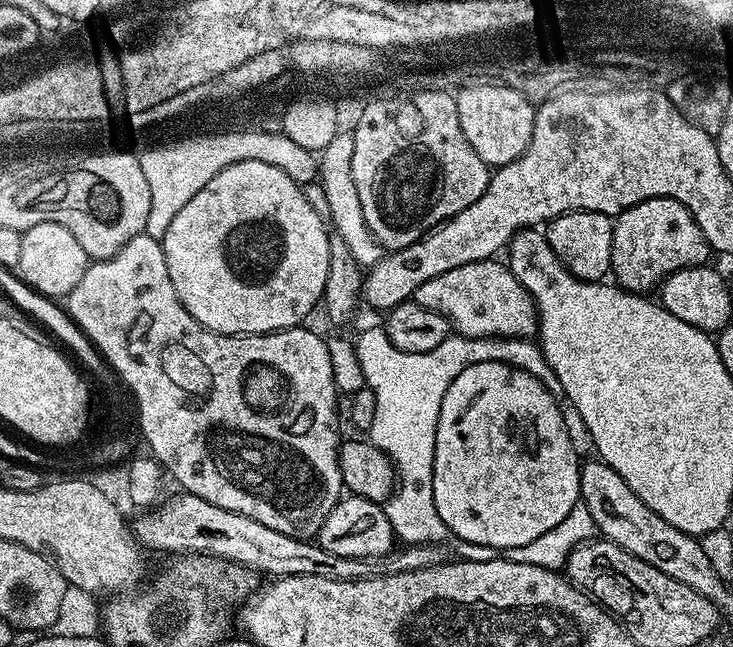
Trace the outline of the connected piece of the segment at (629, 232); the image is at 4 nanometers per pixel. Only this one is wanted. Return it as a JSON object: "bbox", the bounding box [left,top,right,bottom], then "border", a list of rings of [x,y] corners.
{"bbox":[612,196,709,293],"border":[[[669,196],[638,202],[615,217],[612,225],[612,271],[615,283],[628,292],[651,293],[666,277],[683,268],[709,263],[706,234],[682,202]]]}

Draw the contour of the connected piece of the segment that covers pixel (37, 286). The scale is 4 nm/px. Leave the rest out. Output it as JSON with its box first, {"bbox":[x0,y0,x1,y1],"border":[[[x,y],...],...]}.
{"bbox":[18,222,90,298],"border":[[[38,222],[38,226],[30,226],[22,234],[22,262],[18,275],[34,291],[49,298],[64,298],[82,282],[82,274],[86,274],[90,257],[82,246],[78,246],[78,238],[66,230],[58,222]]]}

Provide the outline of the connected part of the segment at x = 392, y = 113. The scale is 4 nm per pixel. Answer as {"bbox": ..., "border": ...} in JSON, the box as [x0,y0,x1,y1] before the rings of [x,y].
{"bbox":[351,90,490,250],"border":[[[426,90],[412,95],[392,94],[389,100],[369,99],[362,119],[359,120],[357,128],[351,133],[354,138],[353,178],[358,190],[362,214],[365,215],[366,226],[385,249],[395,250],[410,246],[415,240],[420,240],[423,236],[428,235],[433,228],[440,227],[445,220],[454,218],[462,210],[474,206],[474,202],[478,202],[478,198],[482,198],[482,194],[486,190],[490,175],[489,165],[484,164],[482,158],[478,158],[478,154],[474,154],[474,146],[470,146],[470,142],[466,142],[466,134],[462,134],[462,126],[458,122],[456,96],[451,91]]]}

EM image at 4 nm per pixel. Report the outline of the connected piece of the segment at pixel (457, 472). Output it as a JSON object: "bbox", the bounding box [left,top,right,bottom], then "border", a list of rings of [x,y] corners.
{"bbox":[434,362,581,550],"border":[[[478,362],[466,366],[454,382],[450,382],[450,390],[446,390],[446,398],[442,398],[442,410],[438,414],[438,430],[436,431],[436,445],[434,446],[434,506],[438,506],[438,518],[446,522],[449,533],[457,536],[457,541],[466,544],[486,546],[493,550],[517,548],[534,542],[534,538],[542,538],[546,530],[554,530],[570,510],[574,510],[580,499],[580,465],[581,457],[576,457],[576,448],[572,445],[572,436],[568,433],[568,424],[564,421],[564,412],[556,405],[552,392],[545,381],[526,374],[521,368],[514,368],[511,364],[498,362]]]}

